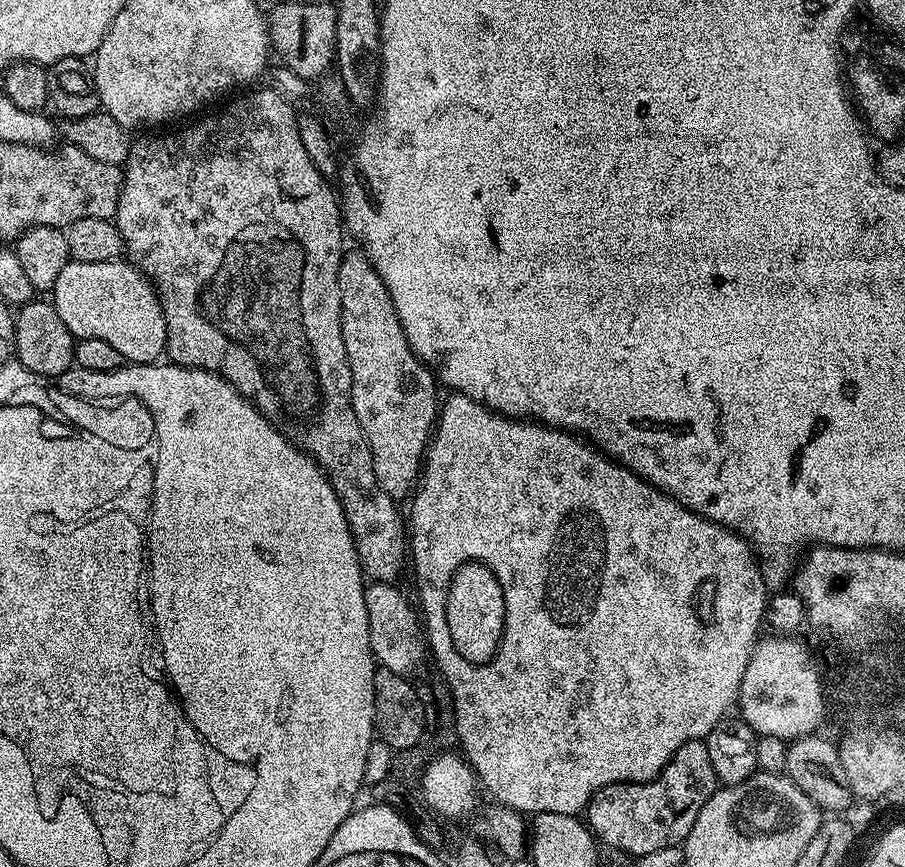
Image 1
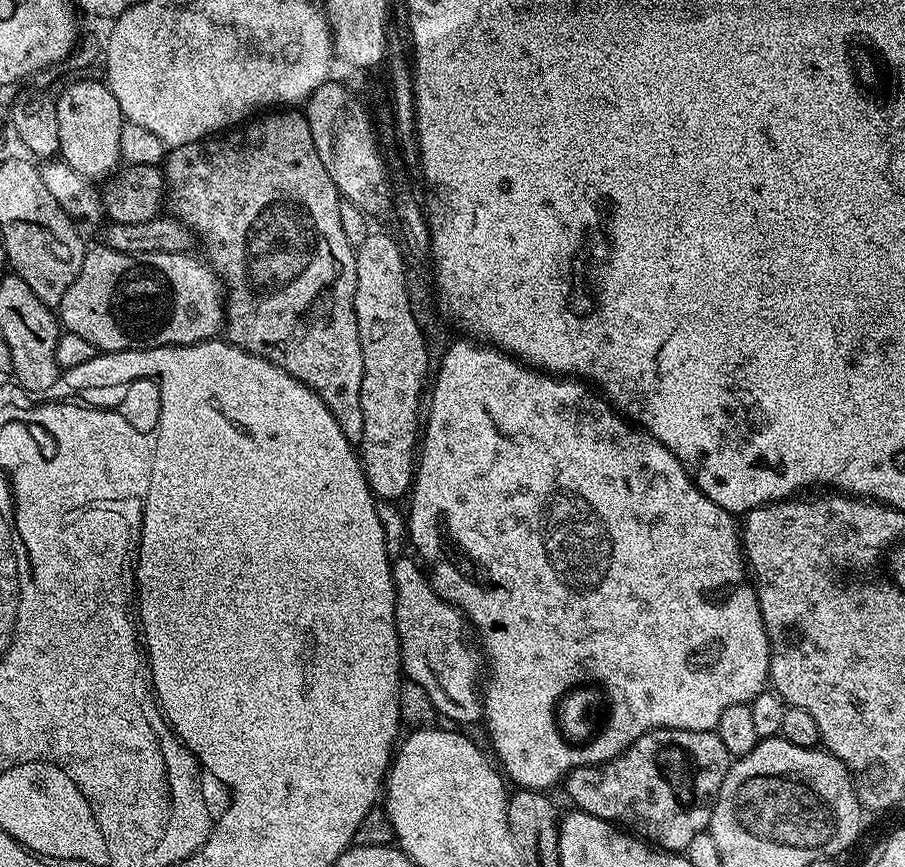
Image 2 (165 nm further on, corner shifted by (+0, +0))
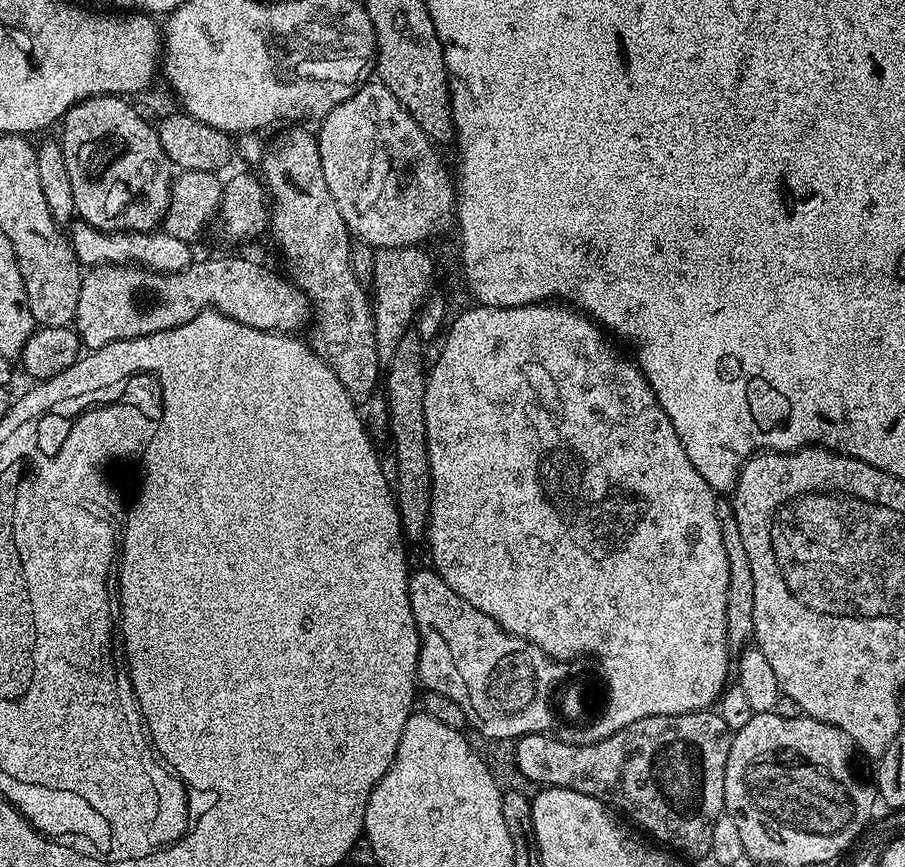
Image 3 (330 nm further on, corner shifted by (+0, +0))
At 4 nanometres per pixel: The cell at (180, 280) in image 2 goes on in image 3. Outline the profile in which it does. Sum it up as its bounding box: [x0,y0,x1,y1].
[74,256,314,349]

